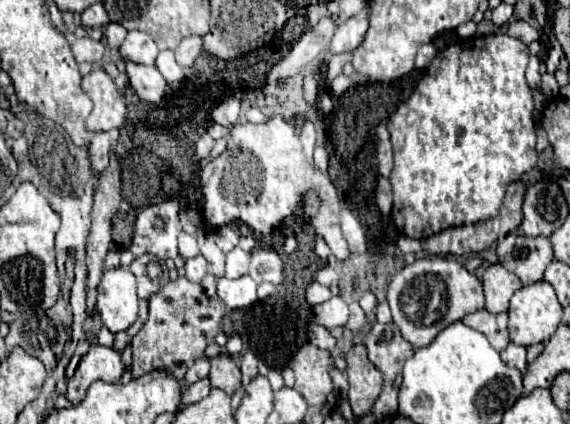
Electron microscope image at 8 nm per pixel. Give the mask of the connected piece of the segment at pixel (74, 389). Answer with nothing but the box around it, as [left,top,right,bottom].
[66,344,124,404]

